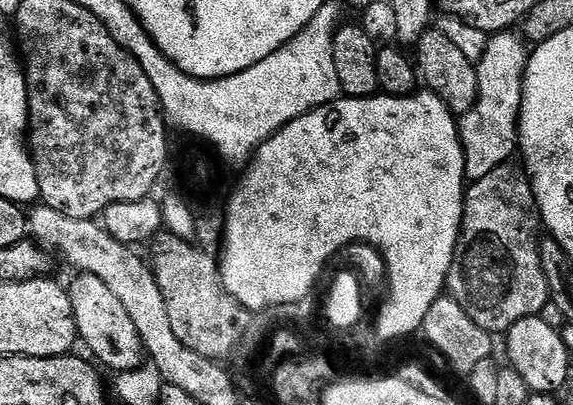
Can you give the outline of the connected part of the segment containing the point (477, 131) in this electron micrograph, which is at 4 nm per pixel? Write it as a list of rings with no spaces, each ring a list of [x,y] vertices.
[[[506,31],[490,36],[483,59],[476,62],[479,95],[471,111],[460,114],[458,129],[464,149],[465,175],[470,182],[486,178],[491,171],[512,160],[519,147],[521,100],[530,50],[516,32]]]

